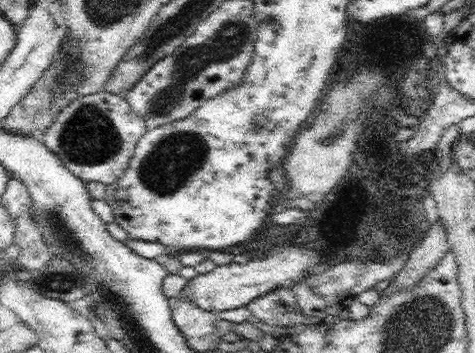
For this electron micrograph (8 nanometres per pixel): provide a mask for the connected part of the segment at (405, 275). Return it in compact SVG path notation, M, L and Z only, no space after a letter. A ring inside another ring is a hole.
M439 219L429 226L420 245L406 255L402 268L394 274L388 286L378 294L378 302L388 301L397 295L419 288L425 279L438 268L444 254L451 250L448 225Z

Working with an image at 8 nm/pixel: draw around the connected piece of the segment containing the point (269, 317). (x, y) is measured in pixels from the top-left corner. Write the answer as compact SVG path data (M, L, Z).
M282 284L266 294L254 298L246 304L246 308L254 317L268 325L278 325L283 328L295 326L298 323L318 325L319 320L300 317L292 284Z

